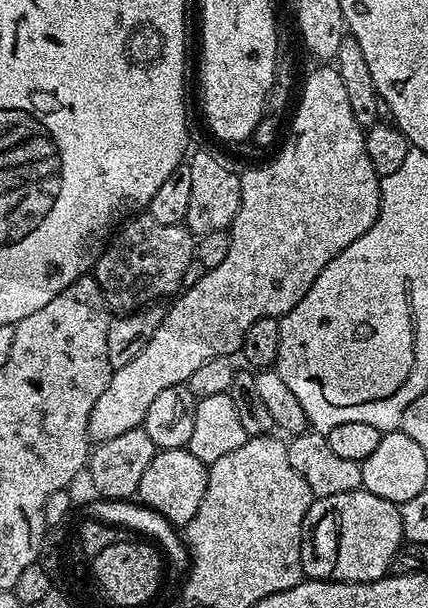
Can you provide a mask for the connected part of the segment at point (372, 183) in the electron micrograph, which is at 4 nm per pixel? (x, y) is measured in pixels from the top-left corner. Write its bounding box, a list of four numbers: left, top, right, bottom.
[88,63,380,443]

